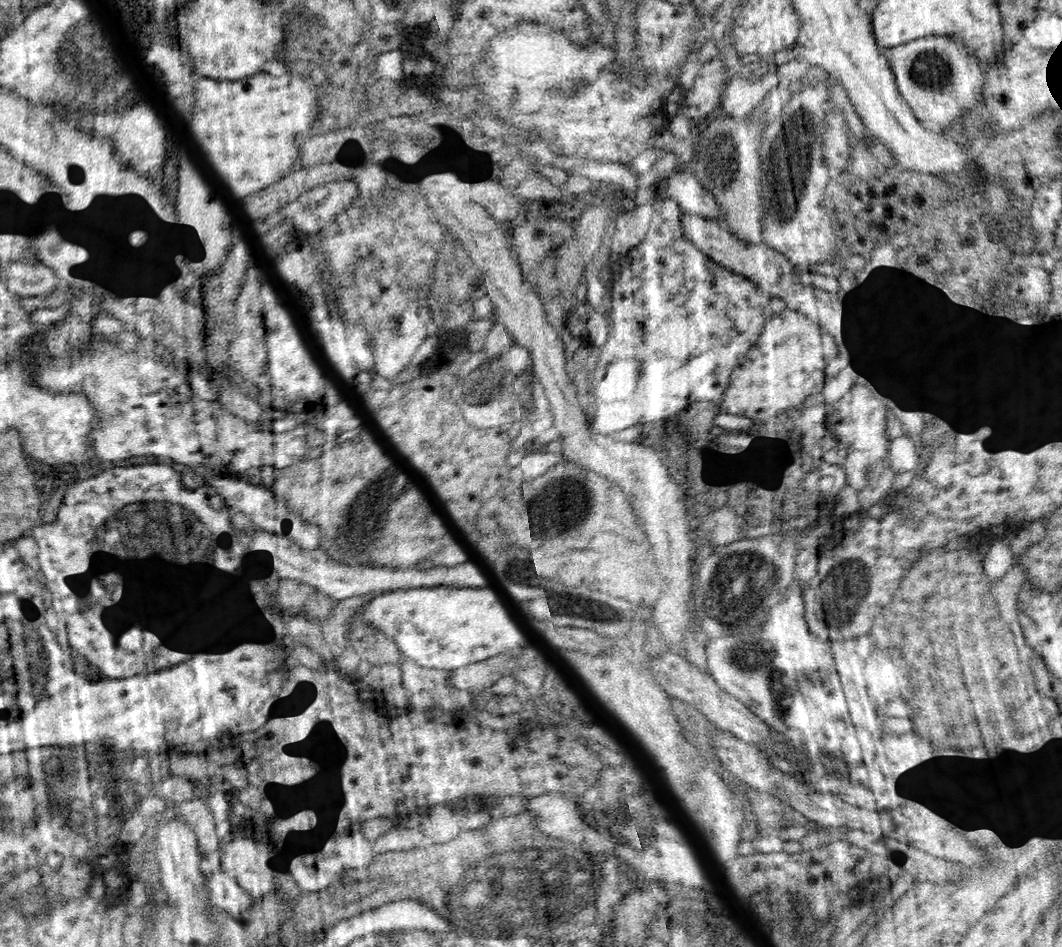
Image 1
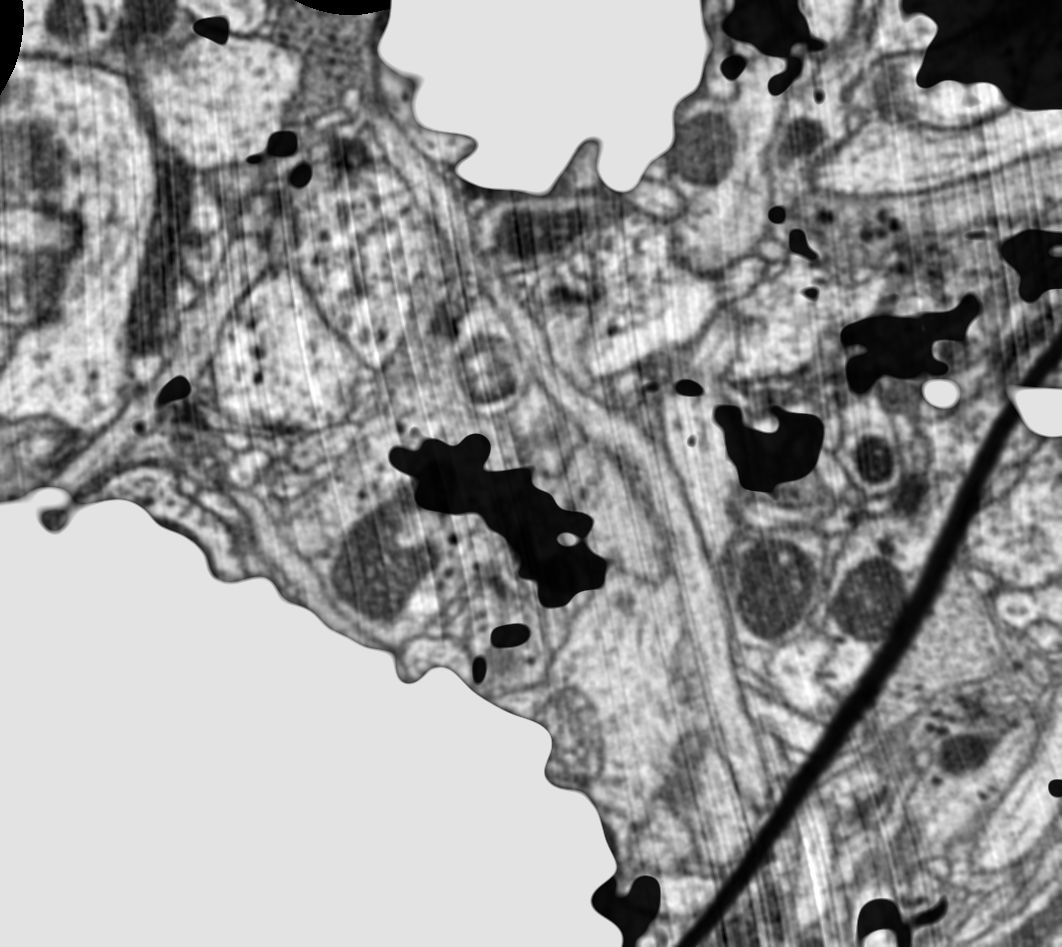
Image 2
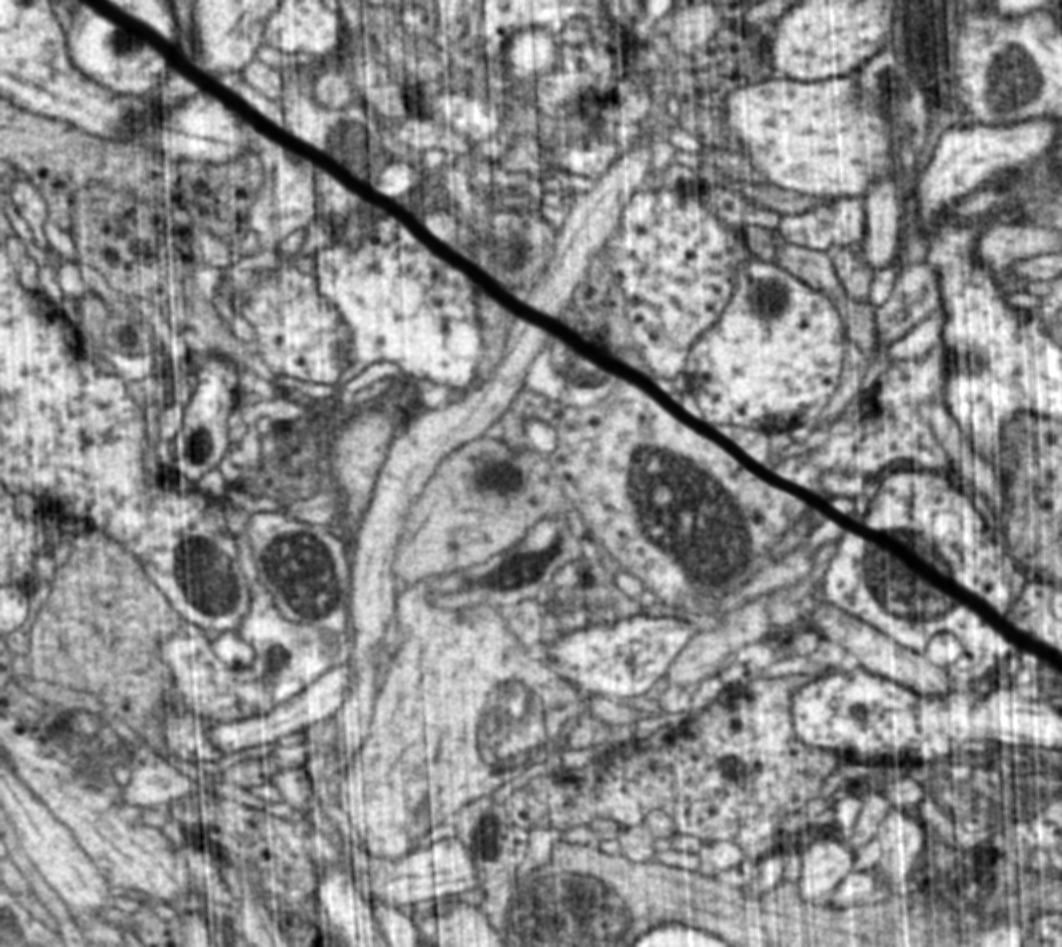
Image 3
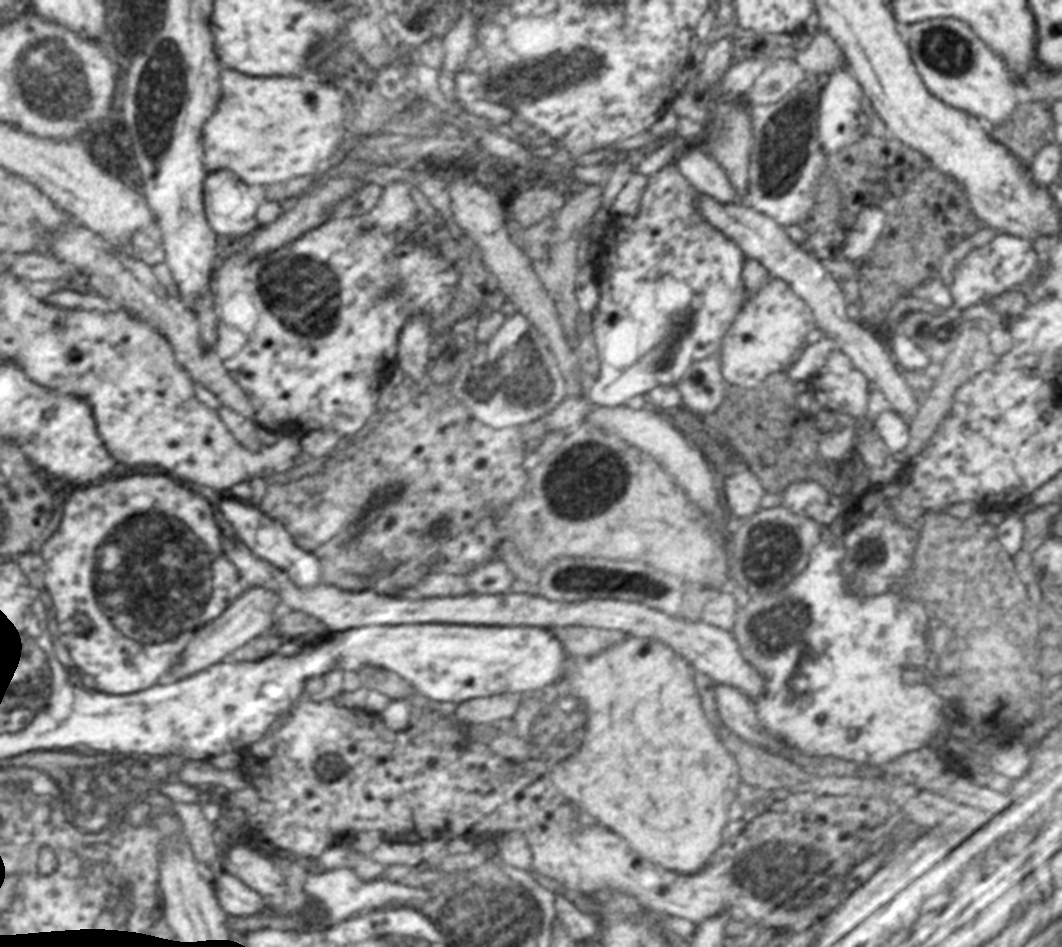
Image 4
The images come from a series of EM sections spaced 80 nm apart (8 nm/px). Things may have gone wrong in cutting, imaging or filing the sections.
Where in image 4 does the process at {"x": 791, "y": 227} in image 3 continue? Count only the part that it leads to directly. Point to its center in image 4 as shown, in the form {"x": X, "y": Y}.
{"x": 228, "y": 205}

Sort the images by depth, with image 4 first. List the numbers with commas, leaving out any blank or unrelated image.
4, 1, 3, 2

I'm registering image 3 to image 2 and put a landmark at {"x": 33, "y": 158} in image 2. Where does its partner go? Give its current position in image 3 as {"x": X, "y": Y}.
{"x": 1046, "y": 195}

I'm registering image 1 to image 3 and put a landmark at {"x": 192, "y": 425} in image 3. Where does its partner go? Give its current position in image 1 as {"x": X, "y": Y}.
{"x": 881, "y": 451}

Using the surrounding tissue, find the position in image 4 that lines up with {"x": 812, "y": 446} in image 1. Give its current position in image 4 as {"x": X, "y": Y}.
{"x": 810, "y": 415}

